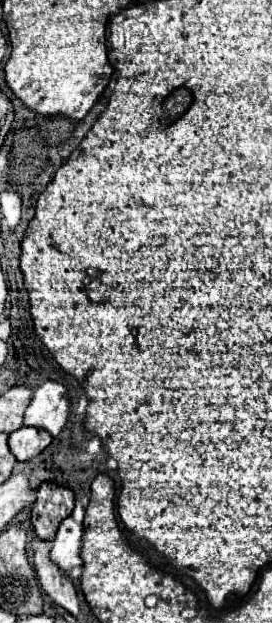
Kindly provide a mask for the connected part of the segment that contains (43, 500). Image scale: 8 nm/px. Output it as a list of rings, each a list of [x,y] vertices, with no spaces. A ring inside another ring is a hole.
[[[46,481],[38,489],[38,499],[32,507],[32,525],[40,539],[54,539],[58,525],[74,509],[74,491],[64,485]]]

